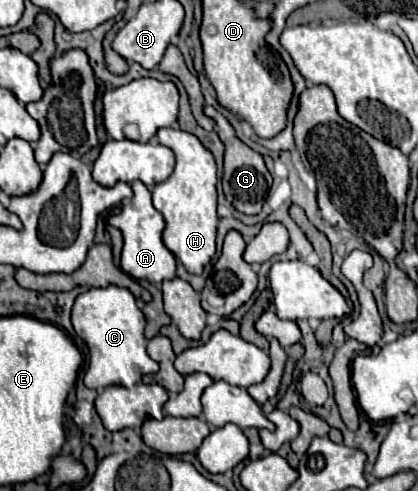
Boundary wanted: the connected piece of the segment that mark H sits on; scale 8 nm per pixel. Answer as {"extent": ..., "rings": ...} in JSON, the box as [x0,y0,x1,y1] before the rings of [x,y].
{"extent":[152,127,218,273],"rings":[[[164,127],[158,129],[156,139],[170,147],[176,155],[176,167],[174,173],[158,183],[152,191],[154,207],[164,215],[166,229],[164,229],[164,245],[174,253],[176,259],[184,263],[184,267],[190,273],[202,273],[204,265],[210,263],[210,259],[216,253],[216,235],[218,227],[218,215],[216,215],[216,161],[212,153],[200,143],[198,137],[192,133],[186,133],[182,129]]]}

